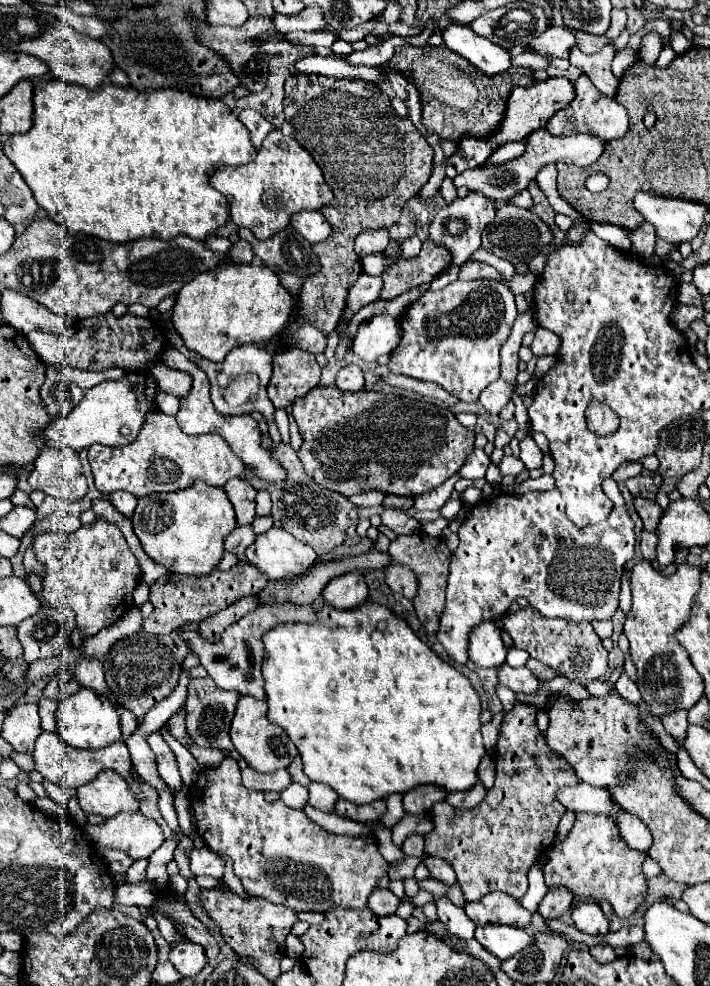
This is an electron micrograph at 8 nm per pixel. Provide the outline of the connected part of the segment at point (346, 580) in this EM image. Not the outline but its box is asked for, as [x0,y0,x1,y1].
[323,572,369,610]

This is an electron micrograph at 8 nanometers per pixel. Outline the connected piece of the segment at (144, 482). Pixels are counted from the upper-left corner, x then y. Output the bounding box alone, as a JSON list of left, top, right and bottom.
[89,410,245,498]

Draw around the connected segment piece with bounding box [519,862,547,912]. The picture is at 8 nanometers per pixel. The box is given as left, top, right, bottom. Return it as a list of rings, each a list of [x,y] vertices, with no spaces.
[[[535,862],[535,864],[531,866],[531,870],[529,870],[529,890],[527,890],[527,894],[519,900],[521,906],[527,906],[531,912],[535,912],[537,906],[541,904],[541,900],[543,900],[545,894],[547,894],[547,890],[545,890],[543,884],[545,884],[545,882],[541,880],[541,864]]]

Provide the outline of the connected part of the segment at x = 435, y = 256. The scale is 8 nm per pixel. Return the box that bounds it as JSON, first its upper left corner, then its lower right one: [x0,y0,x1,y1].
[381,240,451,300]

